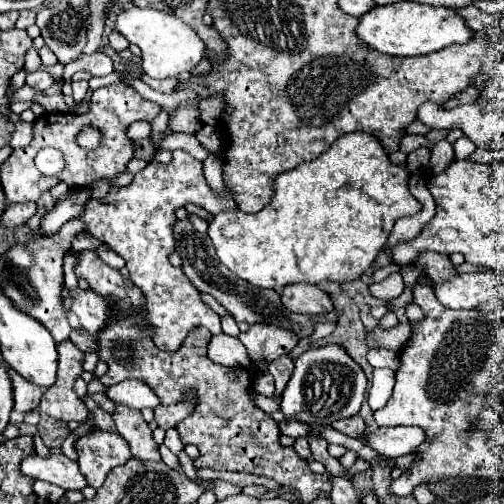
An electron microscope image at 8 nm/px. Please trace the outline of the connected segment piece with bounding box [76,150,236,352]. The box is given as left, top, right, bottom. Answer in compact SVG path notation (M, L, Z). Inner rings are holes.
M176 150L168 164L150 160L146 168L136 172L134 180L128 186L122 186L118 192L110 192L102 200L90 198L84 204L84 210L76 216L84 222L84 232L88 236L100 240L126 260L130 280L146 298L144 312L136 320L136 326L140 326L142 332L144 326L150 326L150 338L154 344L168 352L176 352L186 336L198 326L206 326L212 334L222 332L220 316L202 302L200 292L192 286L186 274L180 268L174 268L168 260L176 248L174 224L178 218L174 212L186 204L202 206L214 216L236 210L232 190L226 186L222 194L216 194L204 178L202 162L184 150Z

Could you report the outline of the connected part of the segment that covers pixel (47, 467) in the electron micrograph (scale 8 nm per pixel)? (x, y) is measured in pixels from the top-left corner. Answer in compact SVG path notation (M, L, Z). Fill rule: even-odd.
M32 454L22 460L22 472L30 478L62 486L64 490L82 490L86 486L78 464L64 454L52 454L50 458L40 458L38 454Z

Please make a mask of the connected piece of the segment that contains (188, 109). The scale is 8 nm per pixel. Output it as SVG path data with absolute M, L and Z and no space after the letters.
M176 106L168 118L168 128L172 132L198 132L202 128L200 110L194 106Z

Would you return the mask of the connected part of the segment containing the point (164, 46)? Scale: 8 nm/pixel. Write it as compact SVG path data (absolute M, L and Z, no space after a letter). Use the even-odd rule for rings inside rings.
M130 6L128 10L118 14L116 30L130 44L136 44L142 50L142 68L152 78L172 78L182 72L192 72L204 58L206 44L192 30L192 26L182 22L178 16L166 14L162 10Z

